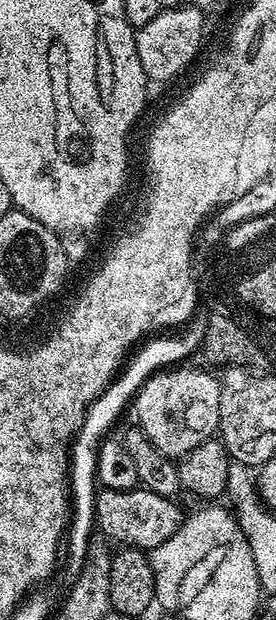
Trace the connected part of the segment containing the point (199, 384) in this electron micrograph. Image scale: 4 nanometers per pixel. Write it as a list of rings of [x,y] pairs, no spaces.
[[[188,365],[170,367],[153,374],[145,380],[132,400],[132,411],[137,419],[137,426],[143,431],[151,444],[160,453],[173,459],[184,457],[199,443],[211,440],[216,434],[219,425],[220,409],[219,378],[200,370],[190,369]]]

